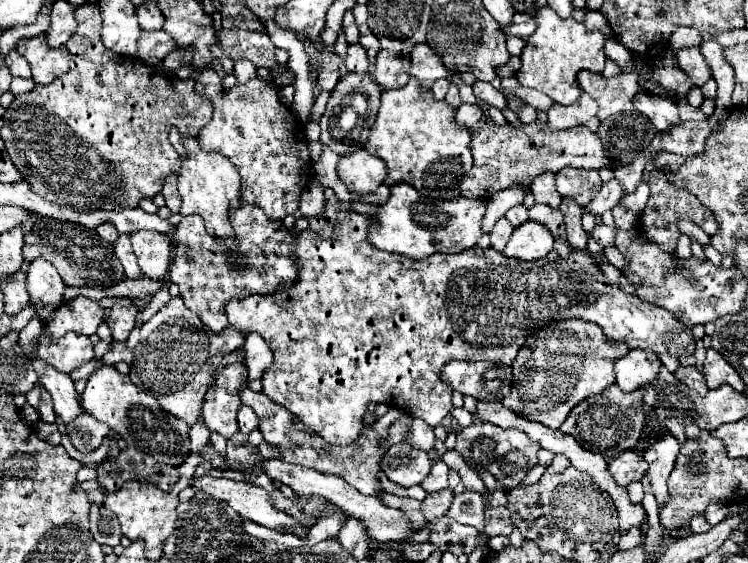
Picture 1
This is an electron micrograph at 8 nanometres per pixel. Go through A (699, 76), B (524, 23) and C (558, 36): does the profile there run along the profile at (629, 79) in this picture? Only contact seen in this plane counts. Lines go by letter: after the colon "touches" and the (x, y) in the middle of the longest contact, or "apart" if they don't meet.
A: apart
B: apart
C: touches (582, 70)

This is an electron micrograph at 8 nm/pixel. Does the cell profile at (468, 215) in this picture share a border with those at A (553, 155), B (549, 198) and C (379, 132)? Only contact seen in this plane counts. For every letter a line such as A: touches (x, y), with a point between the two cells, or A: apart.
A: touches (474, 197)
B: apart
C: touches (423, 194)

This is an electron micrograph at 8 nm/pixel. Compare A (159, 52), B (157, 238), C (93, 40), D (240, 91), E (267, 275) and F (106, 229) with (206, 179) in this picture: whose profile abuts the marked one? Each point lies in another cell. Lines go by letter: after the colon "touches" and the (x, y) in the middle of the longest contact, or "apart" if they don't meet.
A: apart
B: apart
C: touches (178, 166)
D: touches (228, 159)
E: touches (208, 230)
F: apart

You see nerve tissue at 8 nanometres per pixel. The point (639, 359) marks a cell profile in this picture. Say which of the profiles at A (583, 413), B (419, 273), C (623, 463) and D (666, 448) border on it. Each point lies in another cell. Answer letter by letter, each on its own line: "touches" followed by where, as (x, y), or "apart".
A: touches (628, 391)
B: touches (645, 350)
C: apart
D: apart

